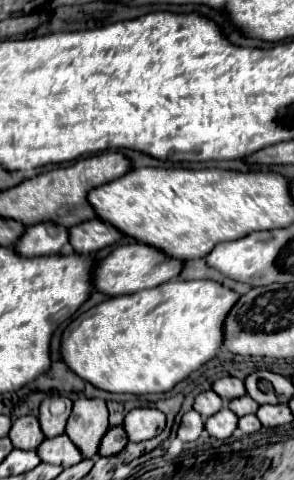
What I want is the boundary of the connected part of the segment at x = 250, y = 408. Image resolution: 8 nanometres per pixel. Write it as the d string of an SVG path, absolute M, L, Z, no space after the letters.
M243 395L243 397L231 399L231 401L229 401L229 409L231 409L233 413L237 413L239 417L243 417L243 415L255 413L255 411L259 409L259 403L255 403L255 399L251 399L249 395Z

